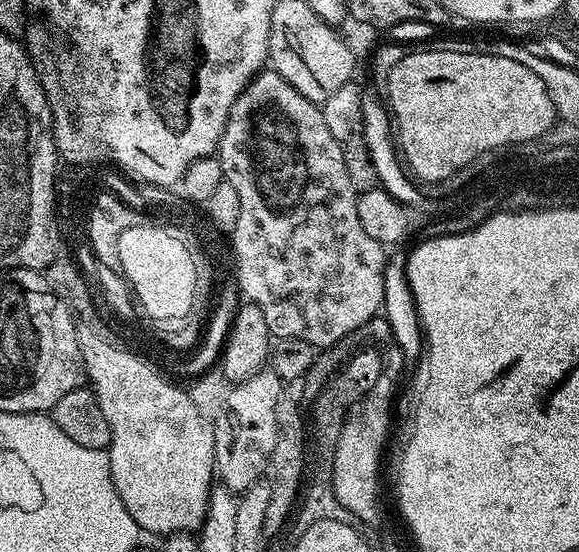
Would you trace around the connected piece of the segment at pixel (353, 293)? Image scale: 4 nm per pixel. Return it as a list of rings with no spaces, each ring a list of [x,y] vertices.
[[[274,69],[260,71],[237,97],[227,118],[223,136],[219,138],[217,157],[221,161],[225,182],[237,189],[237,197],[241,201],[241,217],[237,217],[235,230],[229,235],[229,243],[235,254],[239,289],[244,300],[257,304],[261,313],[265,313],[265,325],[269,325],[276,340],[296,339],[307,342],[314,349],[322,349],[341,341],[345,333],[353,333],[353,329],[365,325],[380,314],[383,305],[383,274],[389,255],[384,244],[373,241],[373,237],[365,233],[361,217],[357,217],[359,195],[353,181],[349,181],[349,169],[345,169],[342,142],[335,140],[332,133],[329,133],[323,112],[316,104],[301,97],[301,93],[297,93],[297,89],[293,89],[293,85],[289,85],[289,81],[285,81],[285,77],[281,77]]]

